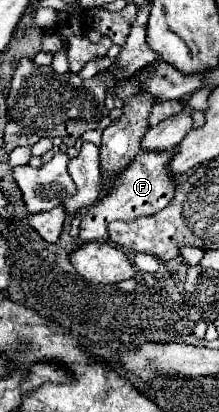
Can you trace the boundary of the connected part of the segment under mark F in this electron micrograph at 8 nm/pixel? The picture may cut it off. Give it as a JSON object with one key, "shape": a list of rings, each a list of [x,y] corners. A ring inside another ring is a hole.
{"shape":[[[139,151],[129,163],[129,167],[117,177],[109,193],[101,197],[101,203],[91,205],[87,211],[81,215],[81,233],[79,241],[109,241],[107,225],[111,221],[131,221],[143,215],[155,215],[161,211],[173,197],[175,197],[175,177],[167,173],[167,165],[173,159],[175,151]]]}

